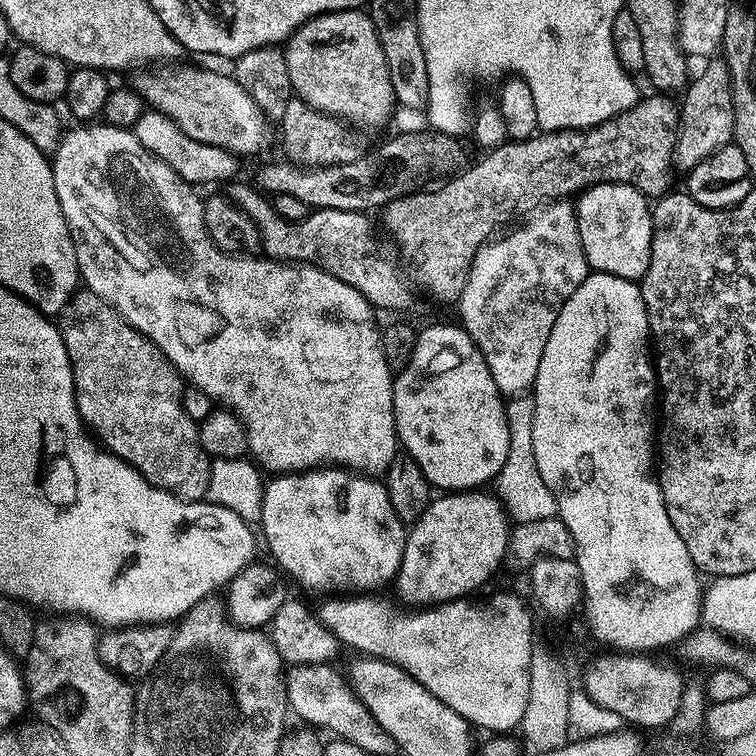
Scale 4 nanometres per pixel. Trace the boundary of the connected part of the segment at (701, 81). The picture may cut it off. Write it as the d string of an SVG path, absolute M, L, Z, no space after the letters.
M720 58L709 59L705 64L708 65L697 76L695 73L694 79L683 89L684 101L681 99L678 104L680 128L676 131L674 160L684 170L702 162L707 156L714 154L714 150L733 143L734 102L728 68Z

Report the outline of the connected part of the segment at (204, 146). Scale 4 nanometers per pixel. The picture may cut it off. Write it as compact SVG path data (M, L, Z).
M146 110L142 118L138 118L135 129L138 142L150 154L154 154L170 170L174 170L188 184L201 186L200 184L220 184L232 182L237 179L236 171L239 170L241 161L236 153L226 150L222 146L212 146L206 142L198 142L198 138L190 138L170 118L166 118L161 112Z

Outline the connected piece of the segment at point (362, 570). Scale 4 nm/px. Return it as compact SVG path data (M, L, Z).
M325 466L307 472L295 474L280 474L267 481L264 490L264 505L260 511L259 527L264 527L264 540L272 551L271 559L278 565L281 573L293 576L304 588L312 592L328 592L324 594L372 594L383 584L391 585L396 579L396 571L400 569L402 554L404 553L404 538L406 525L398 518L394 506L390 506L390 494L384 489L379 479L369 478L363 474L353 474L351 471L335 466Z

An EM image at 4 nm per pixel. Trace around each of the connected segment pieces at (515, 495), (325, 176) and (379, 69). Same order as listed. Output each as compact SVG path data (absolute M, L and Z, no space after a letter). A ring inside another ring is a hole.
M530 396L513 397L506 405L507 426L511 434L506 462L494 481L495 495L508 517L515 523L544 521L556 516L556 499L546 486L534 462L533 450L533 400Z
M427 131L404 132L401 136L392 136L377 150L376 156L368 156L365 160L348 158L339 164L331 164L325 168L301 168L291 162L264 164L257 170L254 184L261 192L272 196L292 194L301 202L306 202L309 209L312 210L329 208L330 210L350 210L368 214L371 213L371 208L383 209L384 205L391 200L397 200L400 196L408 196L411 192L427 189L461 171L462 165L469 159L467 158L468 152L464 149L465 141L458 136L448 136L445 132Z
M367 11L323 12L321 16L307 20L293 36L288 37L283 54L293 93L318 112L335 116L349 125L357 124L360 128L380 128L398 108L386 54L382 52L382 42Z

